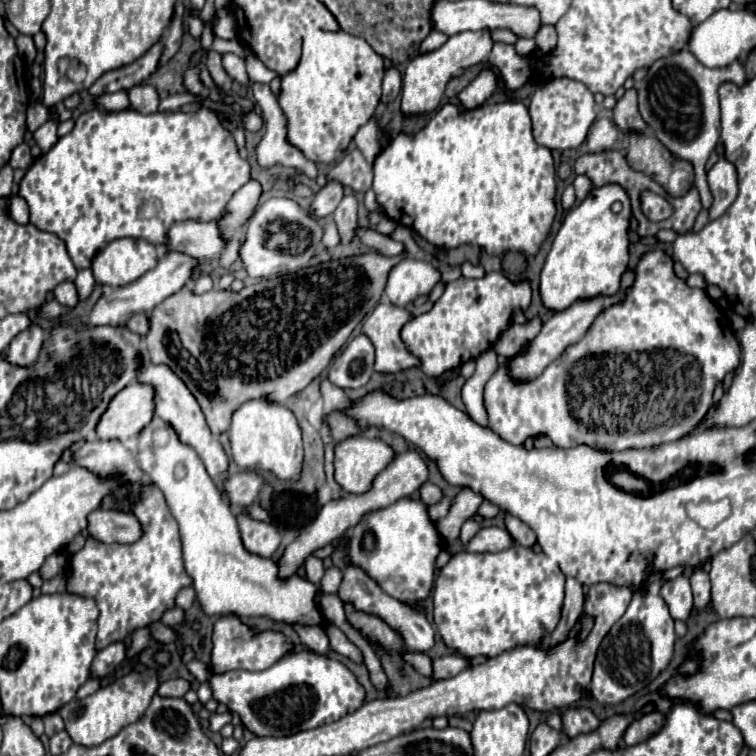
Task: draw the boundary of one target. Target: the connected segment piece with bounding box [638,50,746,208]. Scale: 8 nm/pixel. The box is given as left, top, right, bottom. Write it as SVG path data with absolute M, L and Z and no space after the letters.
M682 50L670 58L662 58L648 68L646 78L638 88L640 114L654 136L678 158L692 162L694 186L700 192L704 208L710 208L712 194L706 182L706 162L710 152L720 140L720 106L718 88L724 82L744 84L746 74L742 64L736 60L726 68L706 68L688 50Z

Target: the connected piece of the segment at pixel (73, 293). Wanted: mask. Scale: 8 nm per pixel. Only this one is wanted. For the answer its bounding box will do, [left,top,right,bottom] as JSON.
[53,282,78,308]

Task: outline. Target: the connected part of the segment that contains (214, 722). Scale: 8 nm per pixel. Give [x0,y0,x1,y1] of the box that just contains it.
[210,712,232,732]

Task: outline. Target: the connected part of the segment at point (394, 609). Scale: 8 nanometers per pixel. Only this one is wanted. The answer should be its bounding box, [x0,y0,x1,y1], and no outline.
[338,566,434,652]

